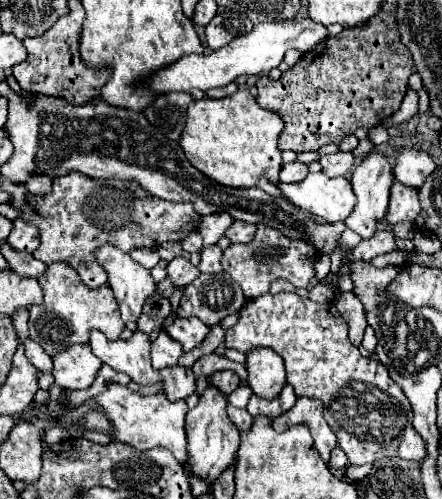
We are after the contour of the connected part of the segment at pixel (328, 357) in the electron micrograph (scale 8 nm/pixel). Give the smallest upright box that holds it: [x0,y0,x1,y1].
[226,292,426,464]

